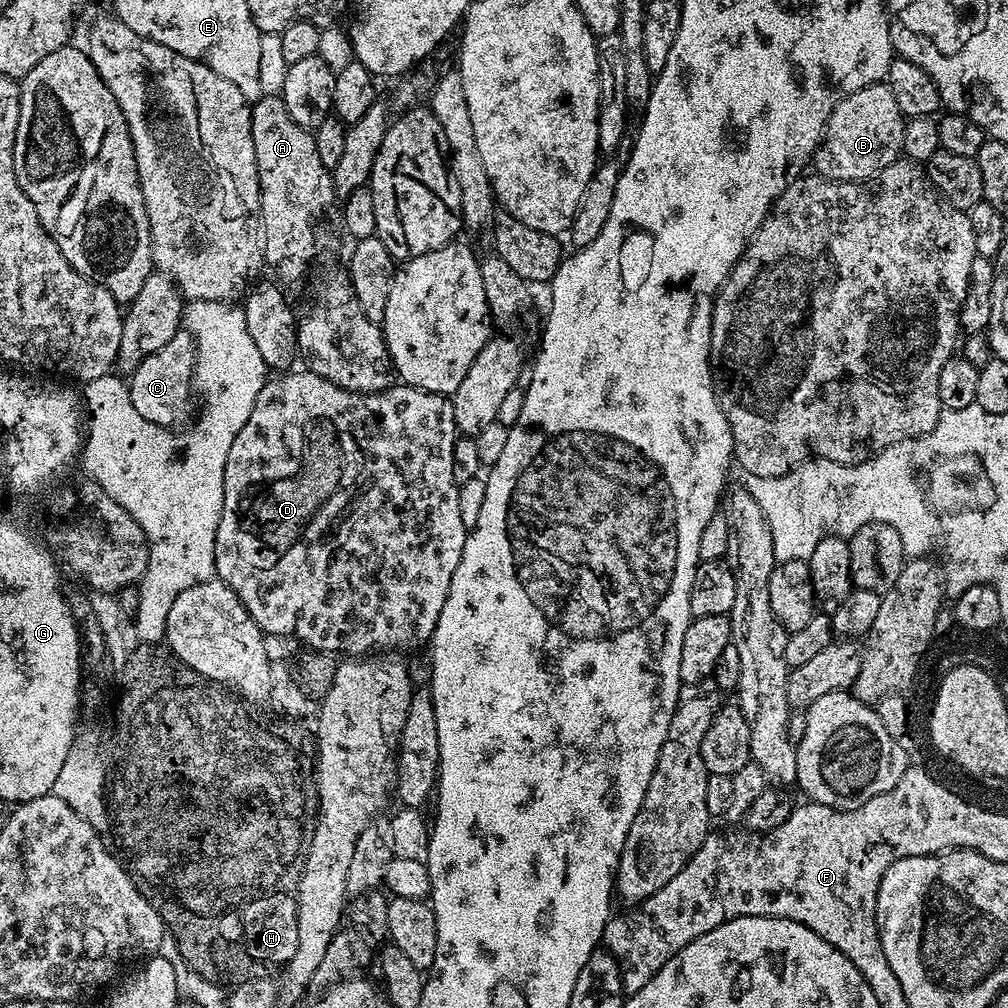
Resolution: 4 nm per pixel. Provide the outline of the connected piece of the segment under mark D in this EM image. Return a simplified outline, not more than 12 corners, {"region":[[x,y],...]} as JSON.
{"region":[[262,386],[216,576],[344,658],[431,641],[451,399]]}

